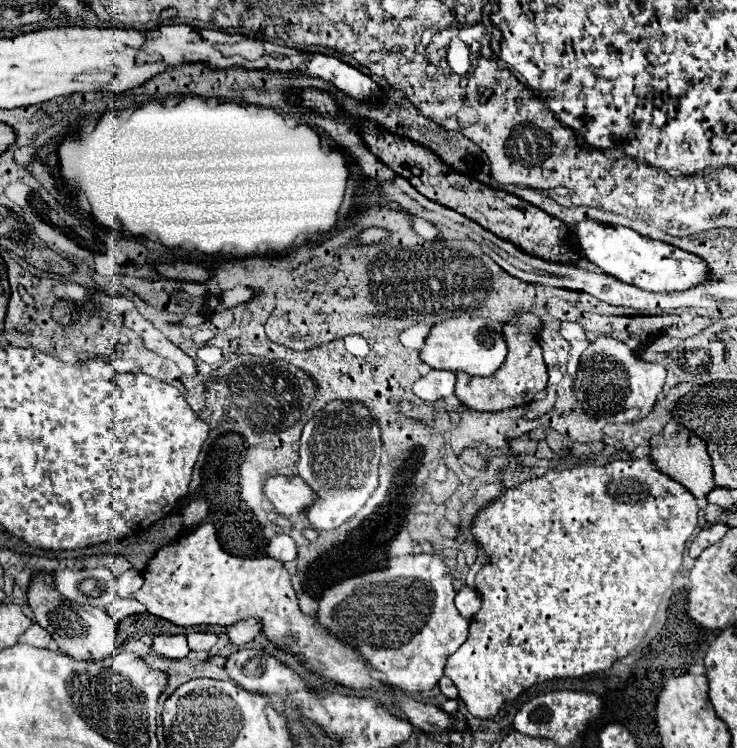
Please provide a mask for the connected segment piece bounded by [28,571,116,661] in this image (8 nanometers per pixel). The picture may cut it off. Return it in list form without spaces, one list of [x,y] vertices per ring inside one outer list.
[[[38,571],[32,577],[30,589],[28,589],[28,605],[34,611],[34,619],[38,625],[42,625],[52,639],[58,643],[60,651],[76,661],[104,661],[114,655],[116,651],[116,623],[114,619],[98,607],[76,607],[70,601],[62,599],[60,593],[54,589],[54,577],[50,573]]]

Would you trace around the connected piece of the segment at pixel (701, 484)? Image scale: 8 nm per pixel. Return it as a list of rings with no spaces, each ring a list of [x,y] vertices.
[[[670,421],[662,429],[662,433],[650,439],[650,459],[654,461],[656,467],[660,467],[662,473],[682,483],[694,497],[704,497],[716,487],[712,479],[712,463],[706,451],[706,443],[676,421]]]

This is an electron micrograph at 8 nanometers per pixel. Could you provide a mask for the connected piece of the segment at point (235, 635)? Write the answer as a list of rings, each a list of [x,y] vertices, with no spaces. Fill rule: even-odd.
[[[248,619],[248,621],[240,621],[240,623],[232,625],[232,627],[228,627],[226,633],[228,633],[228,637],[230,637],[230,641],[234,645],[246,645],[260,633],[260,629],[262,627],[260,627],[260,623],[256,619]]]

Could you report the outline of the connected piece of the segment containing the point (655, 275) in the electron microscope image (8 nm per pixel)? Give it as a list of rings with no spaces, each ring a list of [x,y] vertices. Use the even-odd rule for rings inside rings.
[[[584,219],[570,229],[570,241],[574,247],[578,247],[580,255],[586,261],[600,267],[604,273],[628,285],[636,285],[644,291],[654,291],[654,293],[684,291],[708,279],[708,267],[698,255],[686,253],[674,245],[644,237],[628,227],[614,227],[592,219]]]

